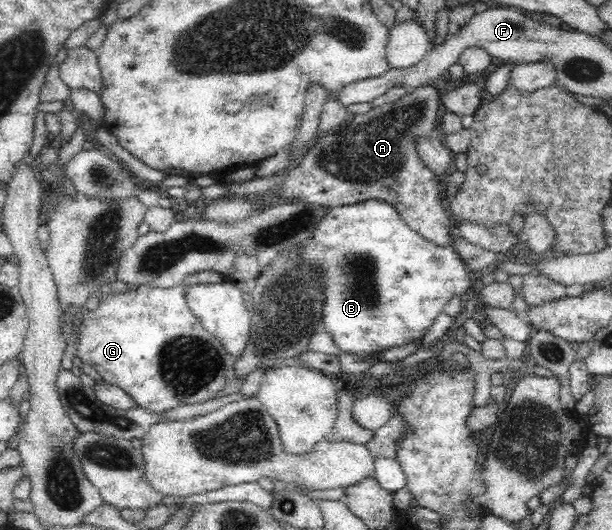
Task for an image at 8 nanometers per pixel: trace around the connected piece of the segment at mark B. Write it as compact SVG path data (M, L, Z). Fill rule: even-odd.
M370 199L346 206L329 208L315 231L295 247L295 266L319 274L323 286L323 311L320 325L333 338L341 353L381 353L387 347L409 343L423 337L428 327L443 313L445 303L467 289L471 281L465 273L465 262L453 246L439 247L413 231L393 204Z

